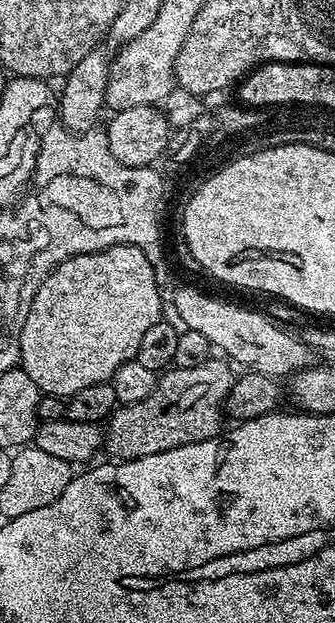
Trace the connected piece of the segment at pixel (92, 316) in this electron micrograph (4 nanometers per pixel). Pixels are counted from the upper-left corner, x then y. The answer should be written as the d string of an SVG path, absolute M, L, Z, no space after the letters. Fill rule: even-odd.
M114 245L100 253L65 259L47 274L37 287L37 295L33 295L19 340L19 365L37 383L40 394L66 399L84 387L110 382L117 367L138 358L145 331L163 317L165 297L159 294L155 273L156 266L149 263L145 251L132 245Z

